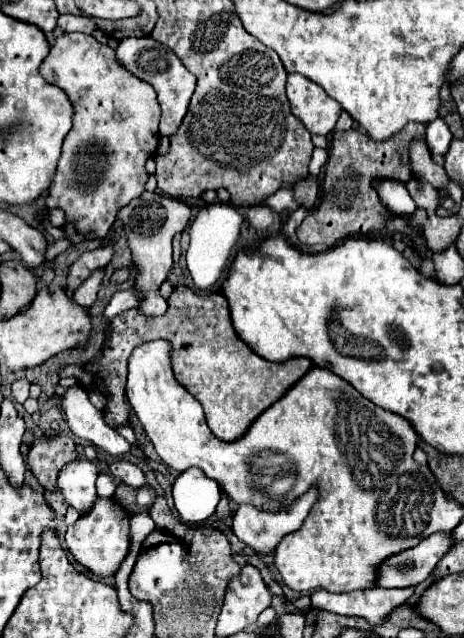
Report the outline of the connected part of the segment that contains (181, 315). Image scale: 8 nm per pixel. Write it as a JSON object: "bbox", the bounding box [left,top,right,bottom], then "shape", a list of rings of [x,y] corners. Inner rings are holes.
{"bbox":[95,285,313,441],"shape":[[[177,285],[173,295],[167,299],[169,309],[163,317],[159,319],[143,319],[143,315],[137,315],[135,309],[123,311],[121,315],[117,315],[111,321],[111,341],[109,341],[109,351],[103,351],[103,357],[95,363],[95,367],[99,369],[99,375],[103,377],[105,389],[103,391],[107,395],[107,407],[105,407],[105,419],[111,427],[121,425],[121,423],[129,423],[129,407],[125,403],[125,379],[127,379],[127,359],[131,355],[131,351],[147,341],[153,339],[167,339],[173,343],[173,371],[175,371],[175,379],[203,405],[205,409],[205,417],[207,423],[211,427],[211,431],[223,439],[223,441],[235,441],[239,439],[247,427],[253,423],[253,419],[257,415],[261,415],[269,405],[273,405],[295,381],[299,381],[313,365],[313,361],[309,357],[291,357],[283,363],[271,363],[259,355],[255,355],[255,351],[237,337],[235,329],[233,329],[233,321],[231,321],[231,311],[229,311],[229,303],[227,297],[223,293],[209,293],[209,295],[197,295],[195,291],[191,291],[185,285]]]}

